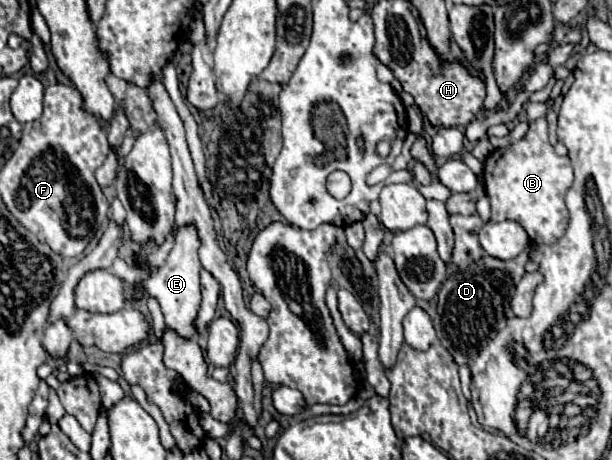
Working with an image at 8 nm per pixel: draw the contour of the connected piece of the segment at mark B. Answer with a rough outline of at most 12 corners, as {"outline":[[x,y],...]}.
{"outline":[[547,119],[485,159],[491,221],[535,245],[567,227],[569,157]]}

